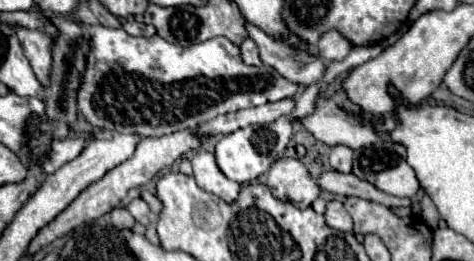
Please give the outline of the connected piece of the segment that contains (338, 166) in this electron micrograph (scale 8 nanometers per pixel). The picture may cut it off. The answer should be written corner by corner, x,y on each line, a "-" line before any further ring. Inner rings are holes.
335,145
329,153
329,161
331,161
331,167
335,171
341,171
341,173
351,173
351,163
353,163
353,149
347,147
347,145

